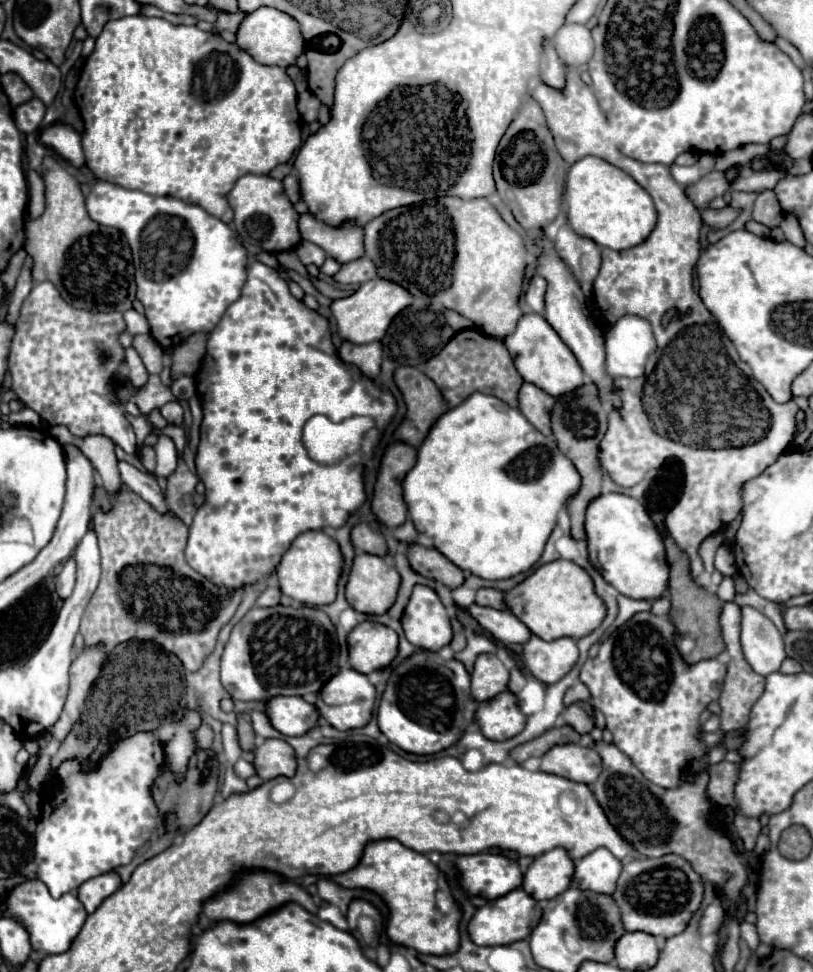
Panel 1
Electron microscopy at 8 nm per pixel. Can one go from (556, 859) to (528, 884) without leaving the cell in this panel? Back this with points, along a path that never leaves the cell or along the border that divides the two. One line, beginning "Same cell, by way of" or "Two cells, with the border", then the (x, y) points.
Same cell, by way of (538, 868)

